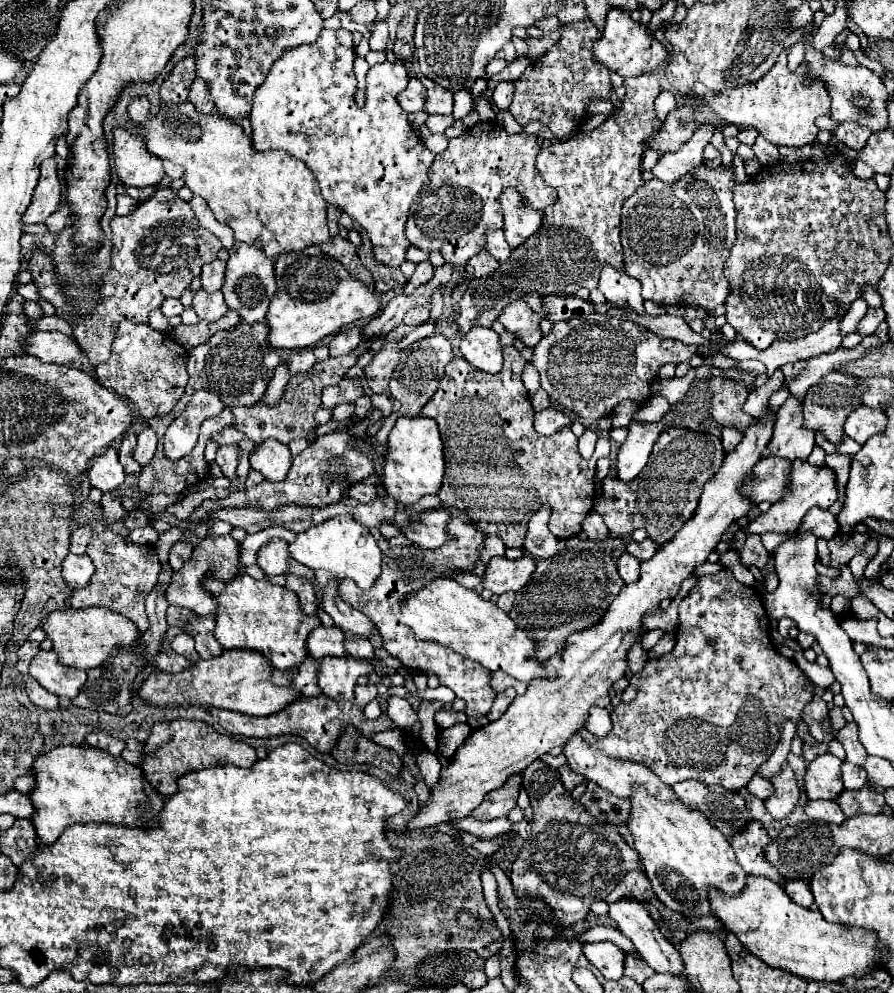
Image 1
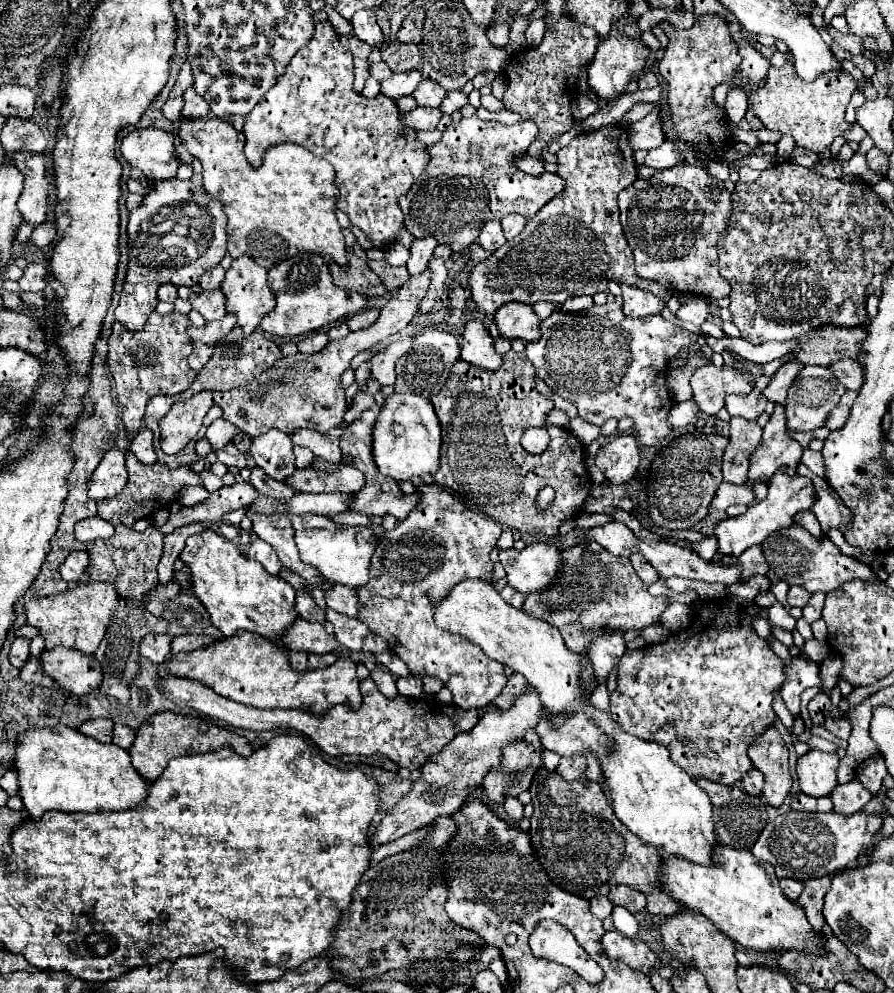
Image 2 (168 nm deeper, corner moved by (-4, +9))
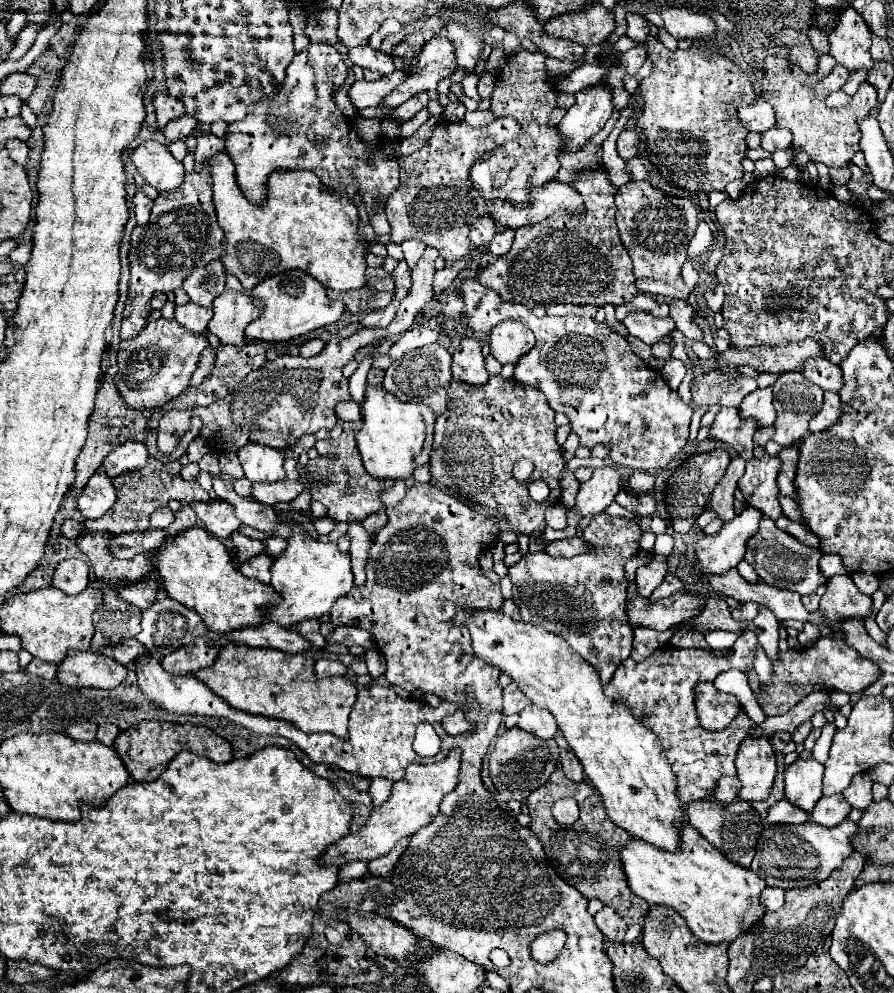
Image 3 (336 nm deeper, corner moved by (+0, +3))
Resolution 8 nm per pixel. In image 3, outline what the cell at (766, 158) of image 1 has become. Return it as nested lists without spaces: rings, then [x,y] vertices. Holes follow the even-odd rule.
[[[771,128],[761,134],[761,148],[767,152],[775,150],[785,150],[791,146],[791,132],[785,128]]]

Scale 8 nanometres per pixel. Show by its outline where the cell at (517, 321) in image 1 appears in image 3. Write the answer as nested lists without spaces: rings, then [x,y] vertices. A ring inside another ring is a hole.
[[[503,320],[489,332],[491,354],[501,362],[517,362],[535,346],[533,332],[521,320]]]

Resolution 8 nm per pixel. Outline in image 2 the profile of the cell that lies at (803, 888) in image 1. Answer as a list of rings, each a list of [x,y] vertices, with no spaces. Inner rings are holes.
[[[779,880],[779,886],[781,886],[785,898],[789,898],[789,900],[793,900],[793,902],[797,900],[797,896],[799,896],[801,890],[803,890],[803,884],[801,884],[799,880]]]

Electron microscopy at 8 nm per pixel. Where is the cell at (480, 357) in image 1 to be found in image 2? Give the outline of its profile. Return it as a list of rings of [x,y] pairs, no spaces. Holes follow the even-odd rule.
[[[471,320],[465,324],[461,342],[461,360],[471,362],[481,370],[497,370],[501,366],[501,356],[493,348],[493,338],[483,322]]]

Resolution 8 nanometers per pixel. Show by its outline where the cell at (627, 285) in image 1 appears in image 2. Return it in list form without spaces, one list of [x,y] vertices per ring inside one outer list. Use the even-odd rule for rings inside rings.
[[[621,284],[621,290],[623,290],[623,314],[627,314],[627,318],[655,316],[661,314],[661,310],[665,308],[665,302],[661,298],[655,298],[653,294],[639,290],[637,286]]]

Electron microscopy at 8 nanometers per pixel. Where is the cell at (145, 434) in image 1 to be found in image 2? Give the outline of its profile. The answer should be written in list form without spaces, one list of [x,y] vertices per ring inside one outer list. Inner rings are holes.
[[[143,428],[133,440],[131,444],[127,446],[127,450],[131,454],[135,454],[135,458],[141,462],[141,464],[153,464],[157,462],[157,454],[153,450],[153,432],[149,428]]]

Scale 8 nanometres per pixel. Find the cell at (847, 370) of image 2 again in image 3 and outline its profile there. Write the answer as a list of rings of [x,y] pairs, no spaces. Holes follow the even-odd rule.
[[[817,358],[817,360],[807,360],[805,366],[801,368],[801,374],[811,380],[813,384],[821,386],[823,390],[839,392],[843,388],[843,372],[837,364],[833,364],[827,358]]]

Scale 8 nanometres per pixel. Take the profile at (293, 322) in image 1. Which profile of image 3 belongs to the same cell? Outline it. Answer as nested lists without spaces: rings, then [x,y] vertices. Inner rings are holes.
[[[287,270],[269,276],[253,290],[249,290],[249,294],[253,296],[253,302],[261,308],[261,316],[245,328],[245,334],[251,340],[287,342],[317,328],[335,324],[345,314],[345,304],[329,300],[329,296],[325,294],[325,286],[303,270]]]

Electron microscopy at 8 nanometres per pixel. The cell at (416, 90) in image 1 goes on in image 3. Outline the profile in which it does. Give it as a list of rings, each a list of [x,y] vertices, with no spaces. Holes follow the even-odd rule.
[[[395,70],[393,74],[383,76],[375,82],[367,82],[367,80],[355,82],[349,90],[349,98],[353,100],[355,108],[359,108],[359,110],[369,108],[369,106],[379,106],[381,100],[385,100],[393,92],[393,88],[397,88],[401,82],[405,82],[405,78],[407,78],[405,72]]]

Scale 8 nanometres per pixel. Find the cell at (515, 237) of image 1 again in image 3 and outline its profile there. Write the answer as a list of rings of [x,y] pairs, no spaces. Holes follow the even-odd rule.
[[[507,228],[503,232],[499,232],[495,238],[493,238],[493,244],[489,246],[489,252],[493,256],[503,256],[505,252],[509,252],[511,244],[513,244],[513,238],[515,238],[515,230],[513,228]]]

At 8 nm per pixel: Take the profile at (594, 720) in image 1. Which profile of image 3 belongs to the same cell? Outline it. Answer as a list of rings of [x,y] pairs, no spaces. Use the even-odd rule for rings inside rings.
[[[597,514],[591,520],[591,524],[584,529],[581,537],[585,542],[593,544],[595,550],[575,556],[575,558],[553,558],[547,552],[529,552],[517,564],[509,566],[507,576],[513,582],[513,600],[519,606],[521,616],[525,618],[523,622],[529,622],[529,624],[541,626],[553,634],[565,636],[571,650],[581,654],[599,672],[603,686],[609,684],[609,680],[613,678],[613,672],[631,654],[633,628],[629,626],[629,620],[625,616],[627,580],[623,576],[623,566],[639,550],[641,534],[643,532],[635,520],[629,522],[625,518]]]

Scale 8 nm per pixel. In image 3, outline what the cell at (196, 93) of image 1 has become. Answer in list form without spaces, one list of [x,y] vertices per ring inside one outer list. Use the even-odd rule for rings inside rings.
[[[189,114],[179,116],[177,120],[169,122],[169,124],[163,128],[163,132],[165,132],[165,136],[167,136],[167,142],[175,142],[175,140],[179,140],[179,138],[187,138],[187,136],[191,136],[197,124],[199,124],[197,118],[189,116]]]

